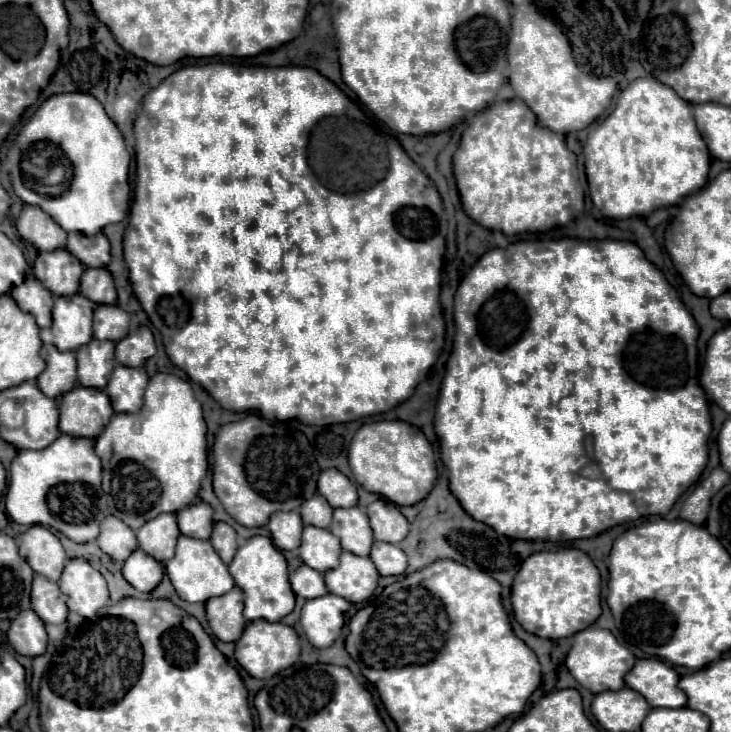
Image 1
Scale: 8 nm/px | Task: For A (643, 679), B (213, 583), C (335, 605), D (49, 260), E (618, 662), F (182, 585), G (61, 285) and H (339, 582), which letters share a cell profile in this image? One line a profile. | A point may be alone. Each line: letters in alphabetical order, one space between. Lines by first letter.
A
B F
C
D G
E
H

